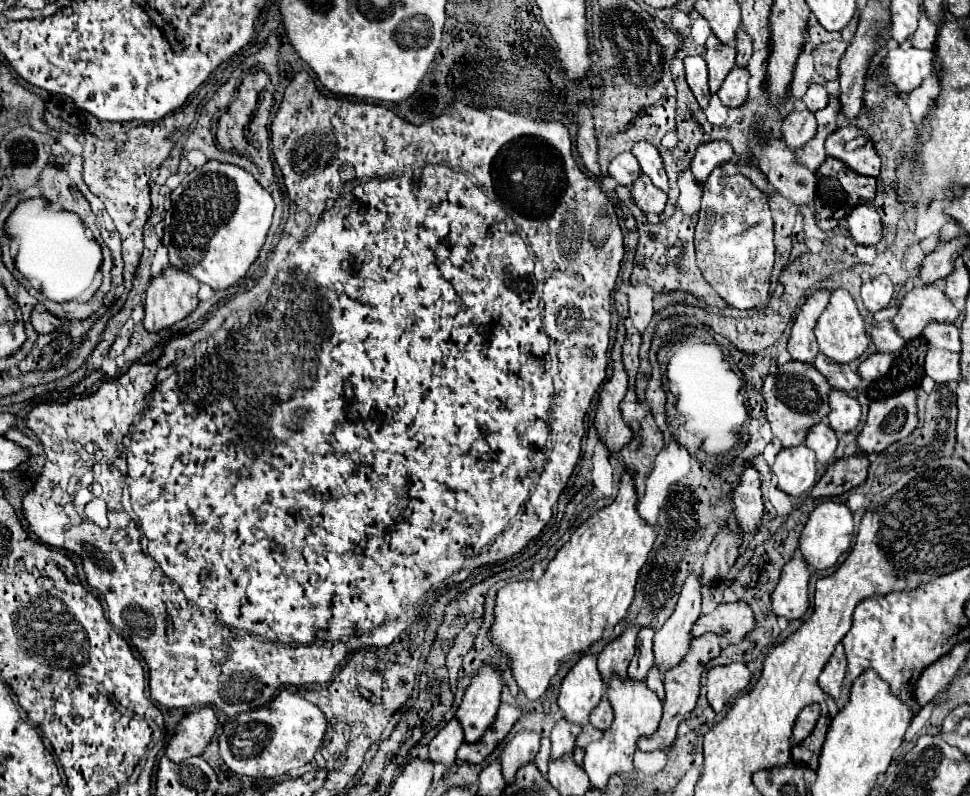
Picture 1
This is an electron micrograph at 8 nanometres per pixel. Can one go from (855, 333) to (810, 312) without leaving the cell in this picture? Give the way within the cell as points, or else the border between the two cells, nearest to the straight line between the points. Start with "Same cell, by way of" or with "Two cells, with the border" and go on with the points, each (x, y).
Two cells, with the border (819, 353), (814, 328), (818, 318), (820, 318), (825, 307), (828, 305), (831, 291)

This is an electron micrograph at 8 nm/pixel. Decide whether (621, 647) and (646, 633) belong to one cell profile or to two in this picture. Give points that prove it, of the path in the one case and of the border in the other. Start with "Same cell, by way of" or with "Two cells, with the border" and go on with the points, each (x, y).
Two cells, with the border (627, 679), (627, 669), (630, 665), (630, 662), (632, 661), (632, 658), (634, 657), (634, 654), (636, 653), (636, 638), (638, 632), (641, 629)

